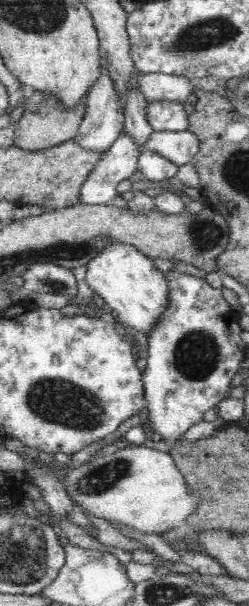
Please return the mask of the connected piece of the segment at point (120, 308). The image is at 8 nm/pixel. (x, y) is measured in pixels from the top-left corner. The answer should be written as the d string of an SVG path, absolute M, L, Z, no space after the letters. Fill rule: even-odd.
M109 241L101 253L87 262L86 272L85 280L89 288L103 298L123 325L135 327L147 334L155 325L157 317L165 311L165 301L169 297L166 276L155 268L152 258L131 244Z

